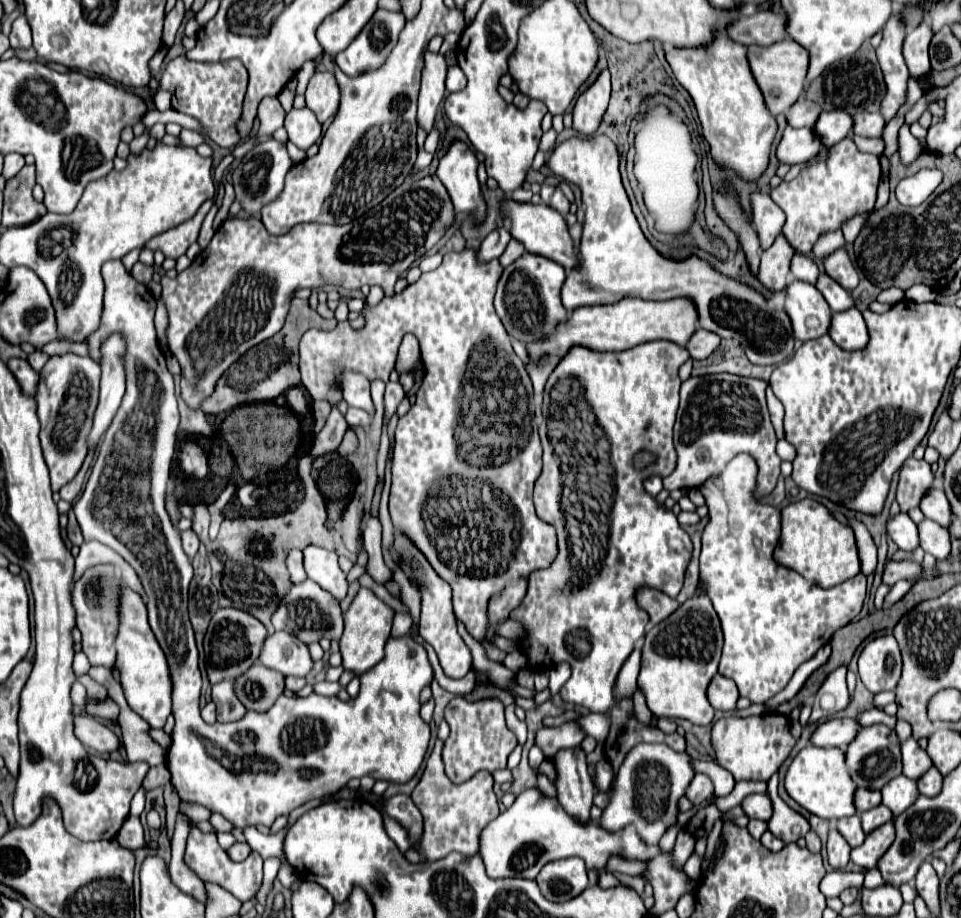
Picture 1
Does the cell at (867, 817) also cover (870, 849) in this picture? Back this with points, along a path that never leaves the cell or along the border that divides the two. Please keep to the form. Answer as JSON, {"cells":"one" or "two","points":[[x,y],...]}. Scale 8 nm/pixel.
{"cells":"two","points":[[867,834],[873,833],[874,829],[879,829],[888,821],[893,820]]}

